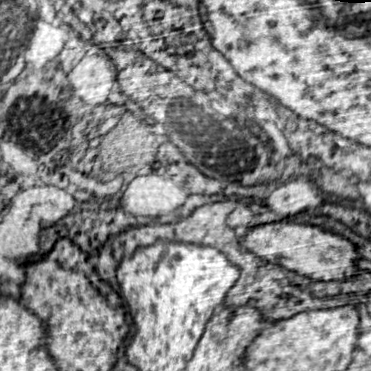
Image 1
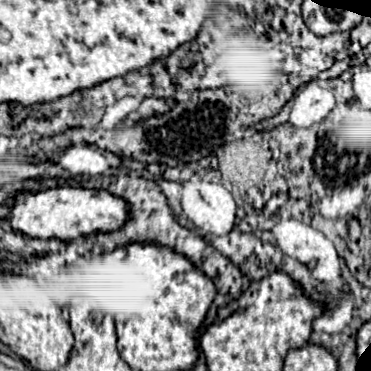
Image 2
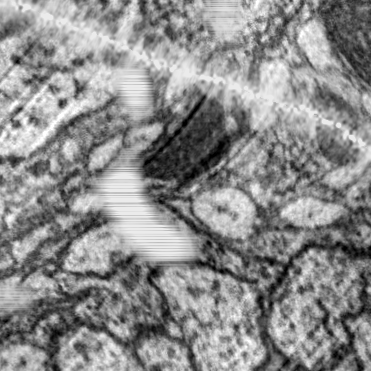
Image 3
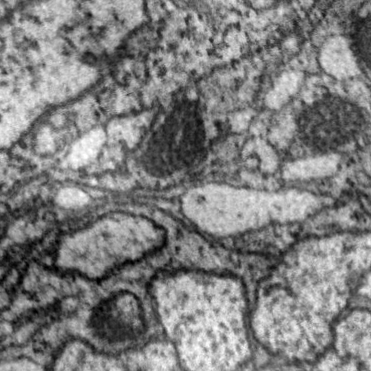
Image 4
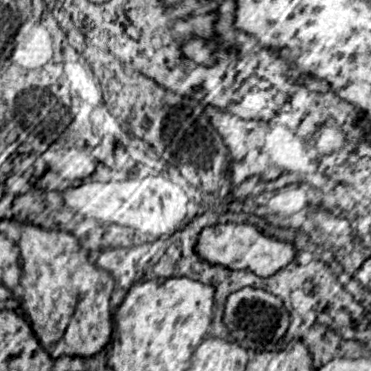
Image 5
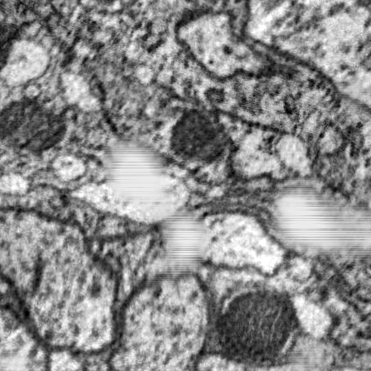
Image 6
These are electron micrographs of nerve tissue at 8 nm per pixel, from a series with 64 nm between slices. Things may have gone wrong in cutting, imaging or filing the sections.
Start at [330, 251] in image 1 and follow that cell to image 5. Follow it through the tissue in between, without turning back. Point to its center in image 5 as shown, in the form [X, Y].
[239, 248]

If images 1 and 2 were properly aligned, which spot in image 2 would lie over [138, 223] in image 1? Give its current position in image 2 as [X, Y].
[206, 233]

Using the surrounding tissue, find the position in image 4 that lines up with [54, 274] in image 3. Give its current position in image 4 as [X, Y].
[38, 272]

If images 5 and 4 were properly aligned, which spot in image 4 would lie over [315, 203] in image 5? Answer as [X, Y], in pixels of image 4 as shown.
[46, 205]

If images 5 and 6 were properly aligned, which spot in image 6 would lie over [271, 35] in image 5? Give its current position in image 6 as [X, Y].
[270, 42]

